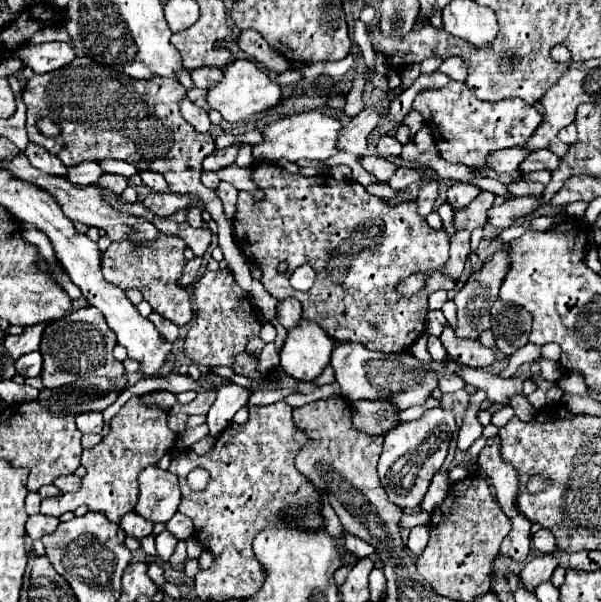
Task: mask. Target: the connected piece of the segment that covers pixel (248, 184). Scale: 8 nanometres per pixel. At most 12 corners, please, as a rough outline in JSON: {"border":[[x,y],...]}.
{"border":[[237,165],[219,169],[221,181],[251,193],[261,201],[265,195],[251,179],[251,169]]}

